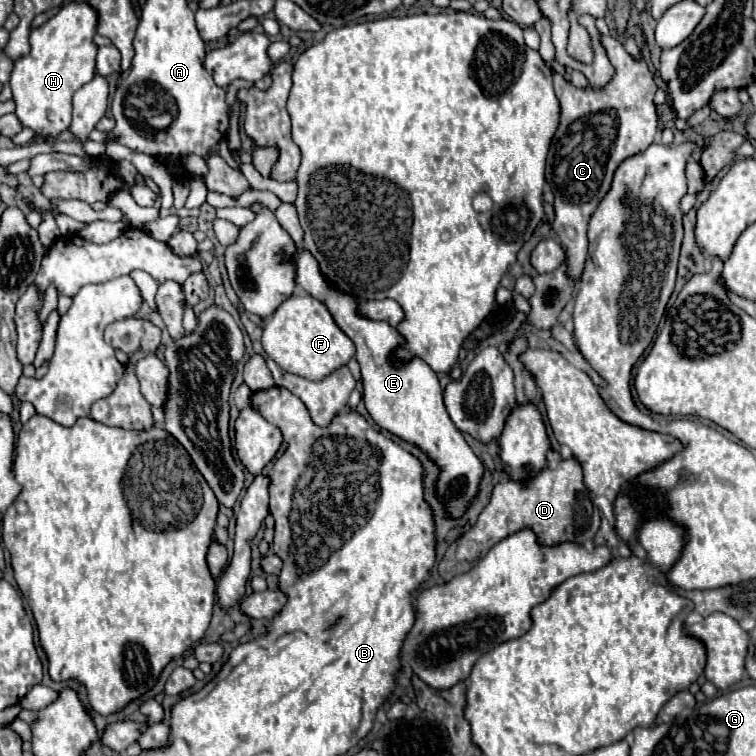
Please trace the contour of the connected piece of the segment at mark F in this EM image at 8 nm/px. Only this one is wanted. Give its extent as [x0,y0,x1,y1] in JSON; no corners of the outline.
[263,294,355,380]

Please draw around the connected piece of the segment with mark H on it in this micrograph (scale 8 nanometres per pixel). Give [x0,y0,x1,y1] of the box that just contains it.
[9,2,97,140]

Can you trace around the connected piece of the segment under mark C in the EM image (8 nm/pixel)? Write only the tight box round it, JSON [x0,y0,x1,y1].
[547,36,657,280]

